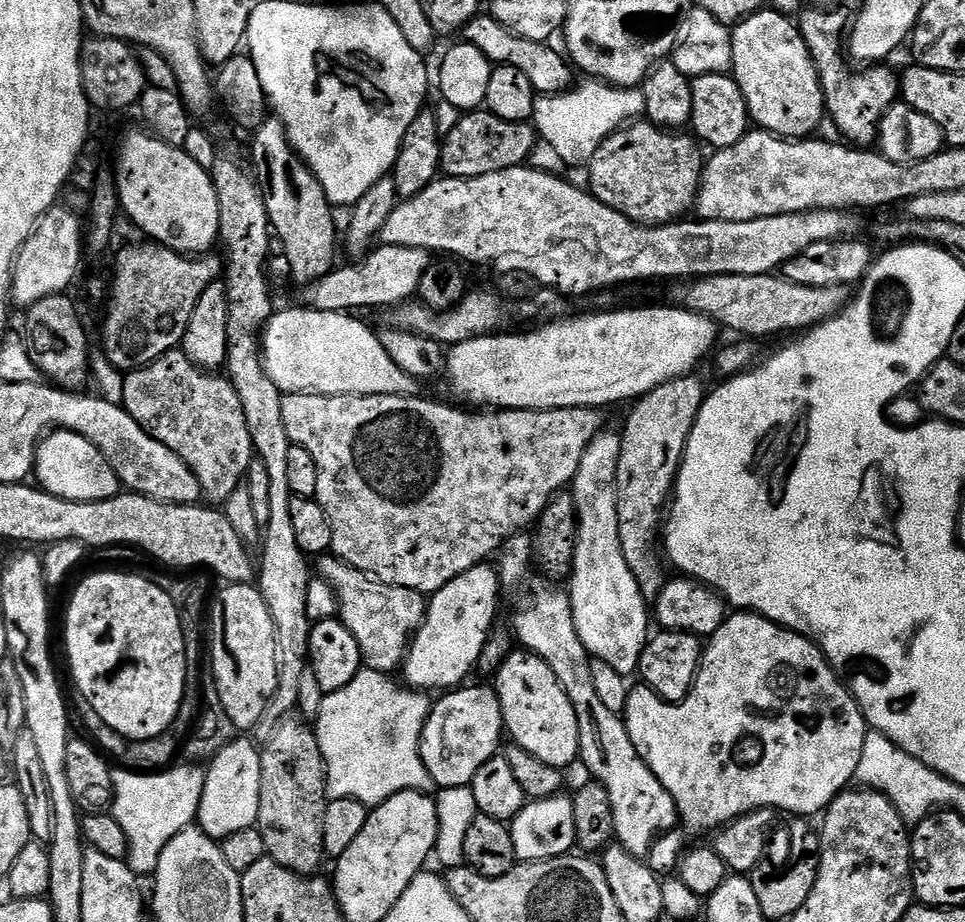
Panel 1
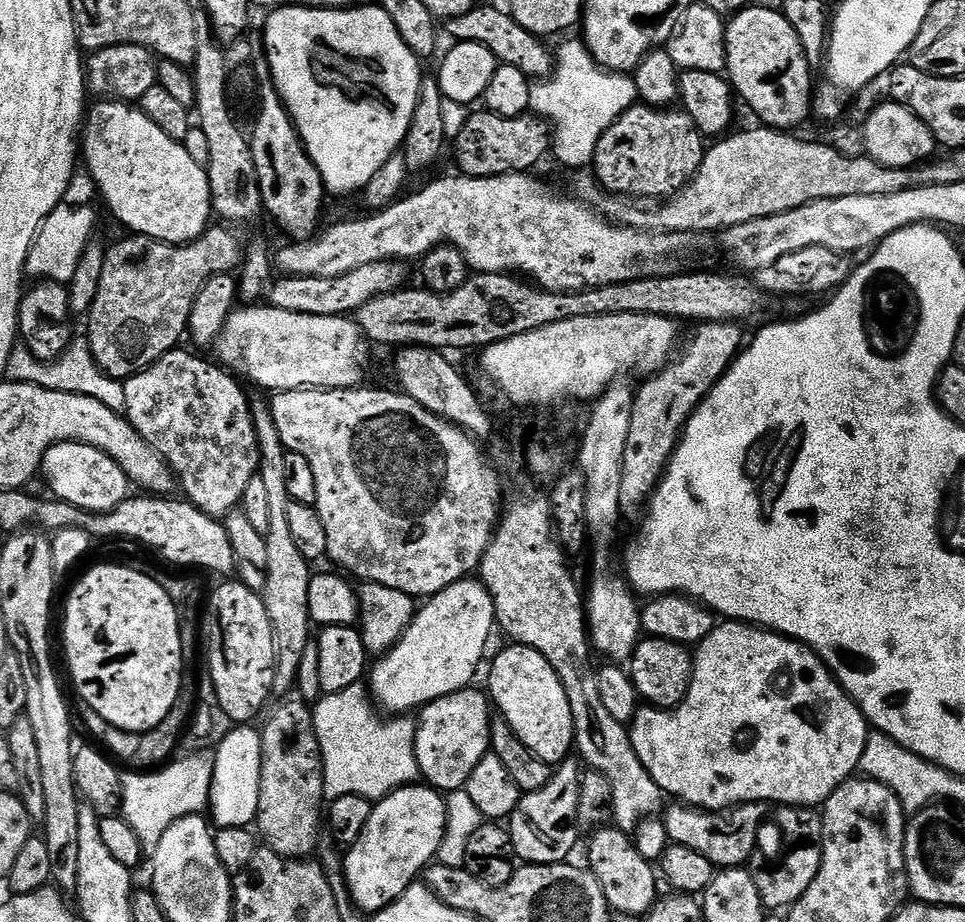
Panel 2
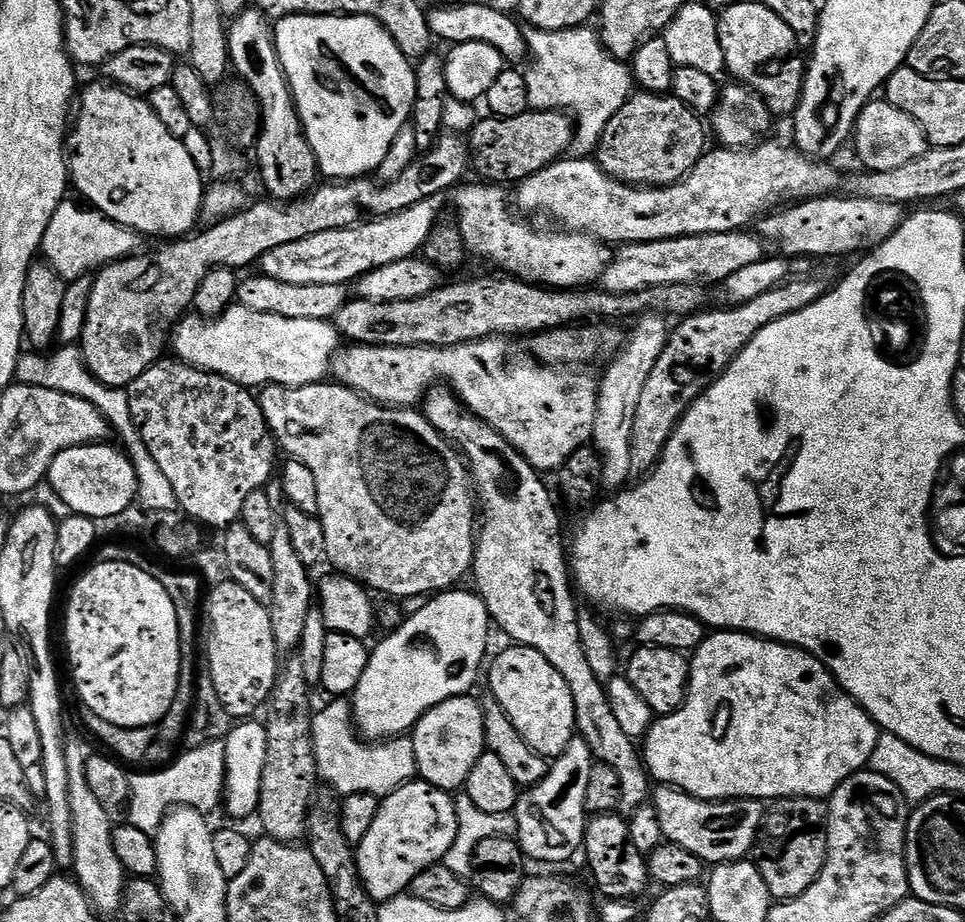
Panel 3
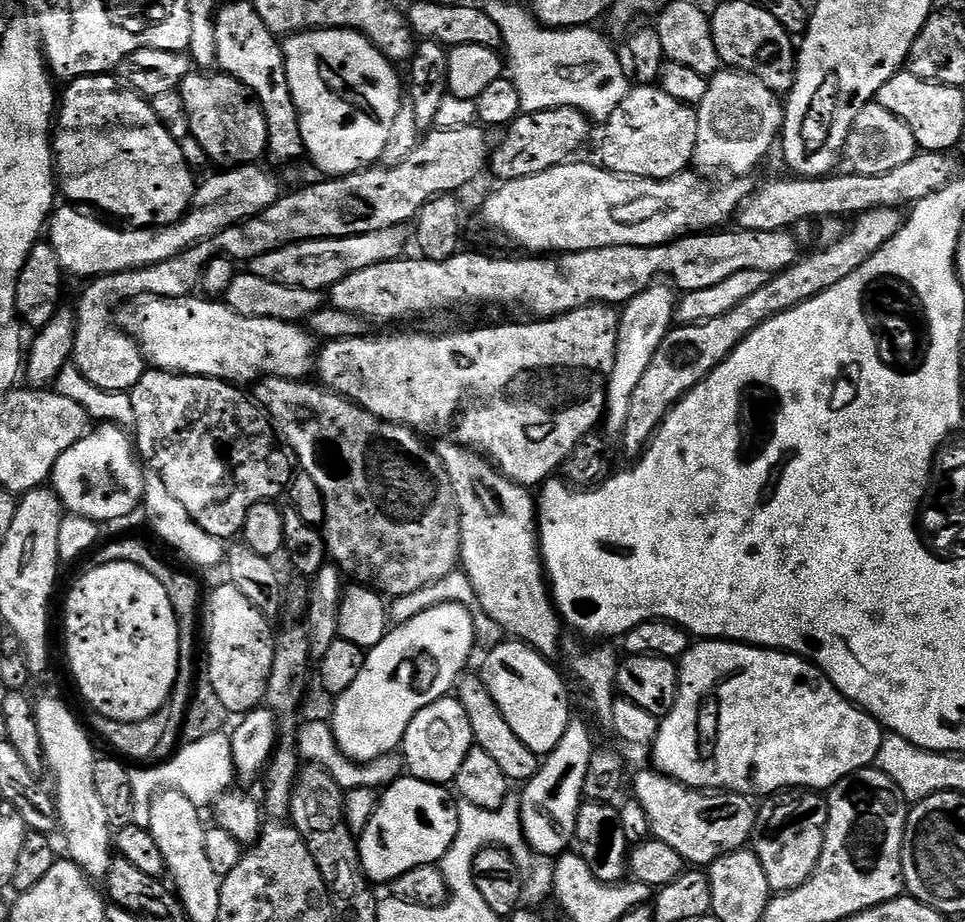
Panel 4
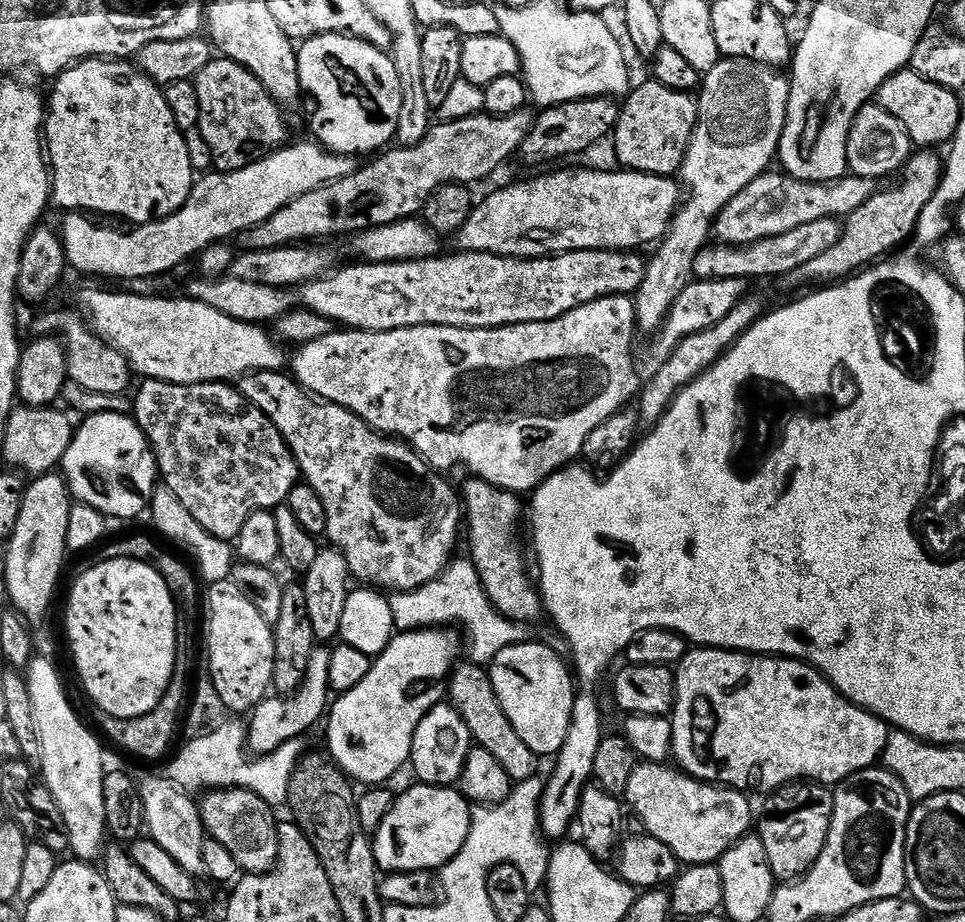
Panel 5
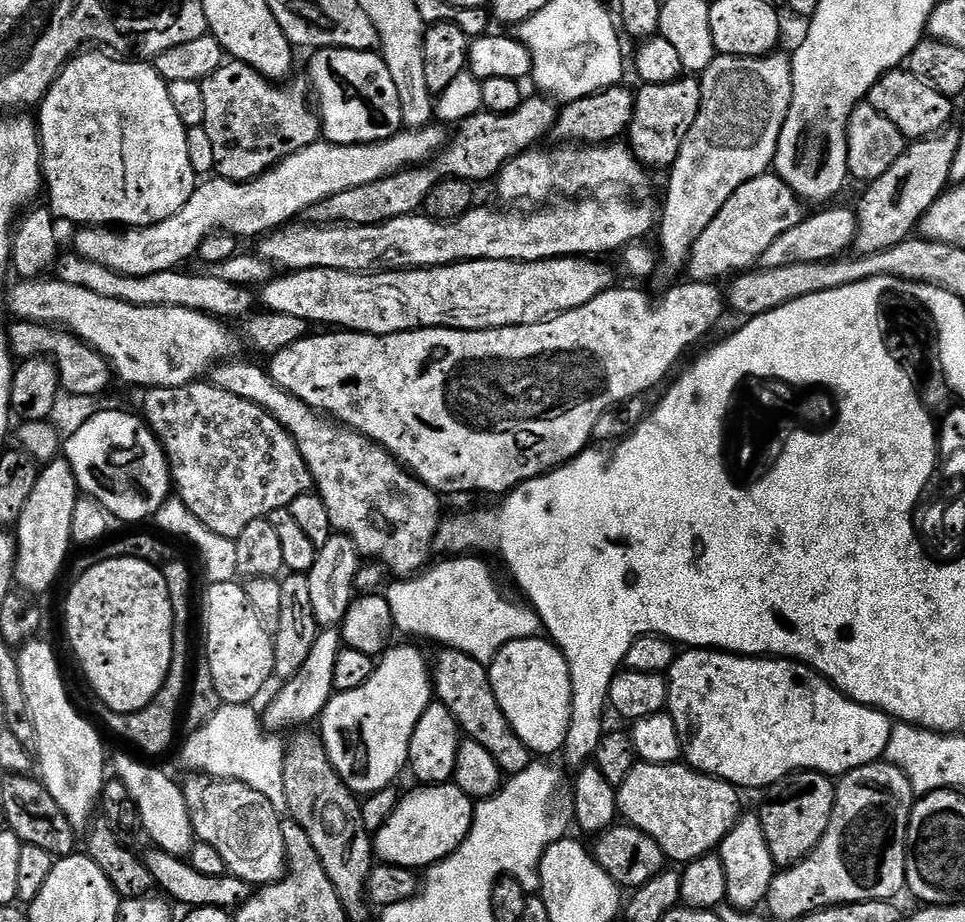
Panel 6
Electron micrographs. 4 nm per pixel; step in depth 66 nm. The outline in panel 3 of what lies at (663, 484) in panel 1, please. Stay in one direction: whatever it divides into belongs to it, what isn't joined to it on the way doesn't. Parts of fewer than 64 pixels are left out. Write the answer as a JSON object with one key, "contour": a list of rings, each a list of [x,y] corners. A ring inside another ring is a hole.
{"contour":[[[789,278],[774,290],[750,298],[750,302],[735,306],[723,306],[713,312],[701,310],[683,317],[680,324],[671,329],[662,354],[642,386],[642,399],[638,401],[638,414],[634,414],[634,434],[630,438],[630,462],[633,473],[647,474],[656,467],[668,439],[688,412],[688,407],[721,376],[736,355],[756,337],[767,324],[778,322],[798,310],[806,310],[826,291],[826,285],[813,278]]]}

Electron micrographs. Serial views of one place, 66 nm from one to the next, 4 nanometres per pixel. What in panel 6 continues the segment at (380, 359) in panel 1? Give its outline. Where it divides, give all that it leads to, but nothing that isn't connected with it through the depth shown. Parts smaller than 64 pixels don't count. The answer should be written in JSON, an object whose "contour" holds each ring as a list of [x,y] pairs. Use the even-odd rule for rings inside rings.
{"contour":[[[24,278],[19,282],[11,285],[12,293],[8,296],[7,307],[10,309],[11,315],[18,320],[33,320],[34,322],[42,322],[43,324],[50,324],[68,329],[79,340],[84,340],[90,347],[98,349],[103,354],[108,363],[112,365],[112,371],[117,377],[120,376],[128,384],[144,384],[143,386],[155,386],[157,388],[177,388],[183,384],[193,383],[197,378],[209,371],[213,366],[225,361],[233,359],[237,355],[236,352],[242,348],[242,340],[235,331],[232,332],[227,328],[228,324],[223,319],[215,316],[208,316],[204,312],[195,312],[194,310],[186,310],[185,308],[175,308],[174,306],[134,306],[130,302],[122,302],[114,298],[102,298],[102,294],[93,294],[91,290],[86,290],[82,286],[70,286],[70,282],[62,282],[55,278]]]}

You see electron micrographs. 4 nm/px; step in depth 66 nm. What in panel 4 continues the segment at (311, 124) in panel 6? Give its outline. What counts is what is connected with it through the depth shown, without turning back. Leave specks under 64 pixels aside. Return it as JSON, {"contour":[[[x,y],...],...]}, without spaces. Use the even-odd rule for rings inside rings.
{"contour":[[[193,70],[180,83],[178,91],[188,104],[188,131],[200,143],[209,161],[213,160],[220,164],[216,166],[229,169],[265,159],[268,151],[268,122],[264,107],[238,78],[219,70]]]}

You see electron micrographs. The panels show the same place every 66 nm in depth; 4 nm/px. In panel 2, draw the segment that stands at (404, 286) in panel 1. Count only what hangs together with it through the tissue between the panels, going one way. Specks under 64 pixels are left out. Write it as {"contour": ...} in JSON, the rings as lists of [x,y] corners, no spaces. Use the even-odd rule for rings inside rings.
{"contour":[[[383,260],[382,262],[370,262],[366,266],[360,266],[358,270],[350,270],[350,274],[342,274],[338,278],[334,278],[331,280],[330,278],[322,278],[321,280],[317,278],[317,276],[290,276],[285,275],[284,280],[277,279],[275,283],[273,283],[270,289],[270,304],[271,307],[277,308],[278,310],[290,310],[294,314],[314,314],[315,316],[348,316],[349,314],[354,314],[361,308],[363,304],[366,302],[370,302],[374,297],[381,296],[382,294],[386,294],[387,292],[397,291],[405,283],[404,280],[404,268],[405,265],[403,263],[397,262],[396,260]]]}

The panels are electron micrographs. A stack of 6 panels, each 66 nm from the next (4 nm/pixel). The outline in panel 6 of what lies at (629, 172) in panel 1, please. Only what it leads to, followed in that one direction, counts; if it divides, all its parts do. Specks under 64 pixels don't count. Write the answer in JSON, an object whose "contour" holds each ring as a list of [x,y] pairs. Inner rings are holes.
{"contour":[[[683,76],[673,83],[647,84],[640,88],[636,92],[634,118],[626,134],[629,147],[641,164],[670,168],[701,109],[700,81],[694,76]]]}

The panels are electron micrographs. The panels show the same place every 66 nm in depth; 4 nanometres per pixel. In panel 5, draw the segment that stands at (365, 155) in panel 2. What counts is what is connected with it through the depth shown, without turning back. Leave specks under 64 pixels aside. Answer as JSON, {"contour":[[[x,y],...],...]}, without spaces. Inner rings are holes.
{"contour":[[[335,32],[303,41],[296,57],[301,89],[307,95],[309,92],[316,103],[316,113],[312,116],[312,132],[317,137],[313,137],[323,147],[330,152],[337,152],[340,156],[361,158],[367,152],[379,153],[395,141],[398,116],[402,109],[402,88],[399,86],[395,64],[385,49],[376,48],[358,36],[341,36]]]}

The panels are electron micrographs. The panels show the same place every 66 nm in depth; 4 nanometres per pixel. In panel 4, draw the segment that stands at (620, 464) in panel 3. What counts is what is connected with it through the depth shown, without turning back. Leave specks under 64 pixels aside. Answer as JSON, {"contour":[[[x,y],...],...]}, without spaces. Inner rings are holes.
{"contour":[[[664,282],[652,284],[623,305],[620,318],[620,338],[616,344],[616,361],[612,377],[608,380],[606,424],[608,420],[610,431],[616,432],[616,434],[623,433],[626,422],[630,418],[634,390],[638,390],[638,382],[642,382],[642,374],[646,374],[646,366],[650,366],[650,362],[656,351],[662,346],[666,334],[672,331],[677,316],[677,293]]]}

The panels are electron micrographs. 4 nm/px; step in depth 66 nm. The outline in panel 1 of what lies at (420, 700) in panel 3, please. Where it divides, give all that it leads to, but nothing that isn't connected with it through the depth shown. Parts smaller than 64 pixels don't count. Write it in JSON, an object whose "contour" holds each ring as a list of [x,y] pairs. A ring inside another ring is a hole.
{"contour":[[[485,562],[476,564],[470,570],[466,570],[458,578],[454,578],[446,586],[442,586],[436,592],[431,593],[426,604],[424,623],[421,624],[417,632],[412,637],[411,644],[402,665],[403,679],[407,681],[413,689],[429,690],[428,688],[440,688],[439,690],[452,690],[463,685],[464,680],[479,665],[480,655],[486,646],[488,637],[493,631],[492,623],[496,620],[496,603],[502,600],[502,589],[500,578],[495,567],[491,568],[491,563]]]}

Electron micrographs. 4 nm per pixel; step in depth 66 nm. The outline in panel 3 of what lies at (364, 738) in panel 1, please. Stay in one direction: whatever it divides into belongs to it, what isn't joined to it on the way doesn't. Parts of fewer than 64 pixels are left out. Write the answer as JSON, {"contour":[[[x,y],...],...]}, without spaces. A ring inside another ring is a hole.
{"contour":[[[336,698],[324,708],[324,712],[317,711],[312,718],[312,737],[316,751],[316,765],[320,771],[320,780],[337,797],[343,798],[350,794],[374,794],[378,797],[388,796],[395,788],[400,788],[417,775],[414,746],[408,738],[389,738],[383,742],[369,742],[358,735],[358,728],[354,723],[352,705],[347,699]]]}

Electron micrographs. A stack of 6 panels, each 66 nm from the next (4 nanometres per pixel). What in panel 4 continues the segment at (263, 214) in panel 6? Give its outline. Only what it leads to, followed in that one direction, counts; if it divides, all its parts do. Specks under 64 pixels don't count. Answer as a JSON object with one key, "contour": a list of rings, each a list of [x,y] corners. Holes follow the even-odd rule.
{"contour":[[[259,163],[237,166],[217,171],[220,172],[217,176],[212,176],[201,184],[199,181],[198,187],[192,193],[192,202],[188,206],[188,211],[174,224],[111,228],[110,225],[87,216],[84,213],[87,211],[79,207],[57,207],[50,217],[46,236],[58,254],[58,262],[69,277],[95,278],[154,266],[158,262],[166,262],[182,254],[190,246],[214,238],[222,230],[246,218],[258,215],[262,210],[266,210],[266,206],[280,199],[282,187],[280,188],[279,182],[266,169],[260,167],[264,166]]]}

